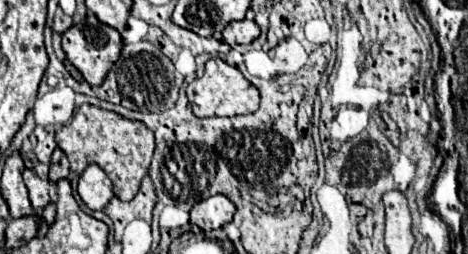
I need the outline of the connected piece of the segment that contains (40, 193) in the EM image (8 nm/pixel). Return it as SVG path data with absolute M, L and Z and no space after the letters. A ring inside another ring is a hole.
M24 169L22 177L24 177L24 183L28 187L32 207L36 213L40 213L40 209L44 209L50 203L50 181L40 179L34 169Z

